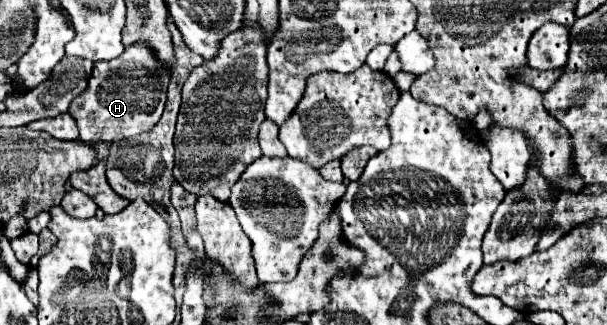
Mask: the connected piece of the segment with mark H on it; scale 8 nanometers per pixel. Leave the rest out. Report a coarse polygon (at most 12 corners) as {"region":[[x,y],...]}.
{"region":[[140,42],[70,104],[84,142],[152,130],[170,70]]}

